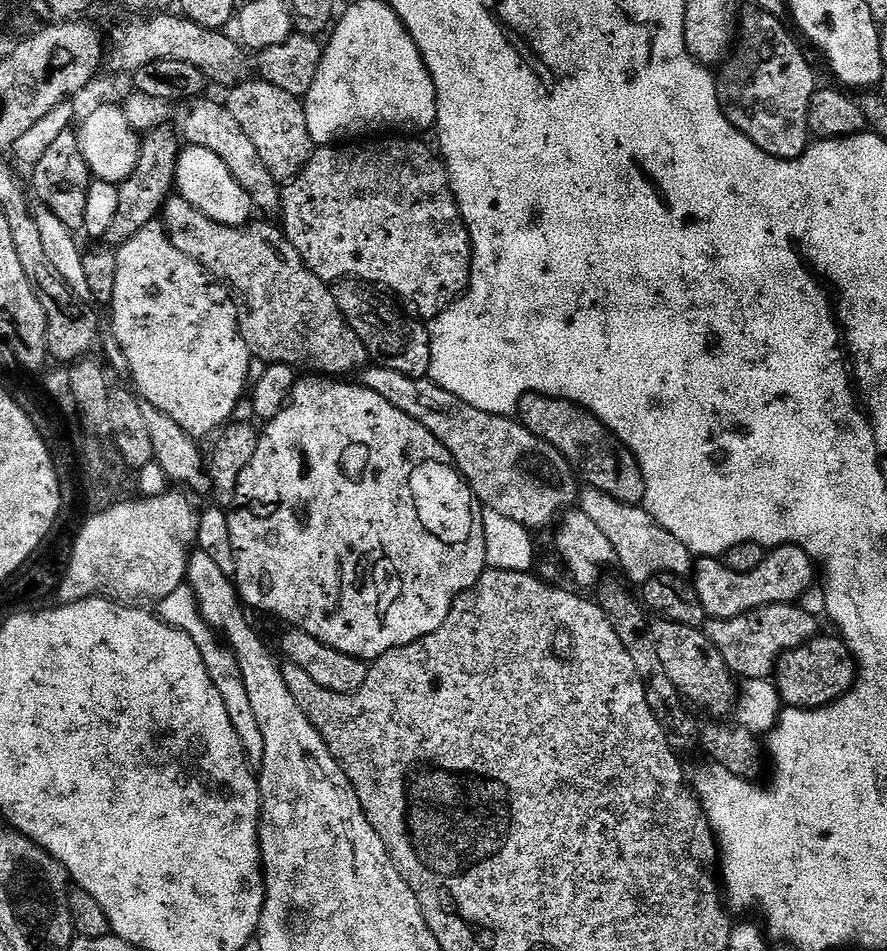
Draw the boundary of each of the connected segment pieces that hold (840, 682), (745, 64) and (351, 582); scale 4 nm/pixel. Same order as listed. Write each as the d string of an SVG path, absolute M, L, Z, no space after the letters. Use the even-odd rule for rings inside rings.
M817 634L812 640L808 640L802 646L790 650L780 656L780 661L776 663L774 673L774 683L781 701L790 708L821 708L827 704L833 704L838 698L842 698L851 690L852 684L856 681L856 660L852 656L852 651L844 643L839 635L824 636Z
M750 2L745 3L745 8L743 5L742 12L756 20L739 25L734 51L726 60L728 65L718 72L716 93L720 107L728 121L766 154L796 160L810 143L808 111L818 81L803 50L796 45L797 37L788 33L789 25L784 25L781 17Z
M308 374L297 379L287 404L273 420L263 425L258 450L254 450L250 466L242 470L231 509L233 512L228 516L228 540L236 551L236 590L249 609L269 612L285 620L285 625L301 628L306 634L318 638L318 642L334 650L342 650L342 654L371 662L390 650L418 642L426 638L426 634L434 634L434 630L444 625L454 601L474 587L480 575L486 571L486 534L484 514L472 487L460 475L455 464L438 460L438 456L448 453L442 442L438 442L438 438L430 438L430 430L422 430L422 422L386 402L382 394L376 394L359 382L348 383L352 382L323 374Z

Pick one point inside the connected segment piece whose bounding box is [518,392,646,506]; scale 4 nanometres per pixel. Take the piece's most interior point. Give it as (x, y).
(602, 461)

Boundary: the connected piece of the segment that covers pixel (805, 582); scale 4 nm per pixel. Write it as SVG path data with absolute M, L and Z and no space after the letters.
M785 544L767 553L762 566L749 572L735 572L724 565L723 559L701 556L695 561L692 584L698 598L702 598L705 617L736 618L767 604L795 604L818 580L818 568L811 556L798 546Z

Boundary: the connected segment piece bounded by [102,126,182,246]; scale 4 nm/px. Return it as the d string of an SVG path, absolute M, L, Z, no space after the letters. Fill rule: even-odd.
M171 127L154 128L143 137L140 145L138 166L134 166L134 174L123 180L115 189L118 194L118 212L114 222L103 236L103 243L108 246L124 244L142 226L153 223L163 213L164 204L173 195L176 186L176 163L182 151L182 140Z

